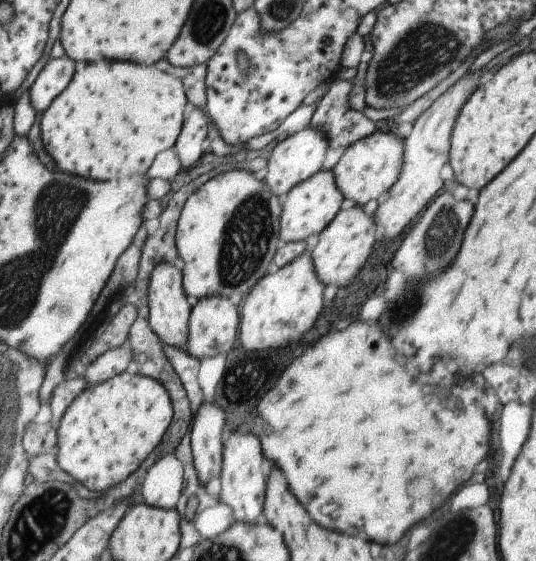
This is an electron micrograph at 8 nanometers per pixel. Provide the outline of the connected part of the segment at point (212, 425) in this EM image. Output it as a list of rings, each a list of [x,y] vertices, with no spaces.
[[[205,400],[191,426],[194,463],[205,485],[211,476],[221,476],[224,457],[221,438],[225,430],[225,410],[214,401]]]

